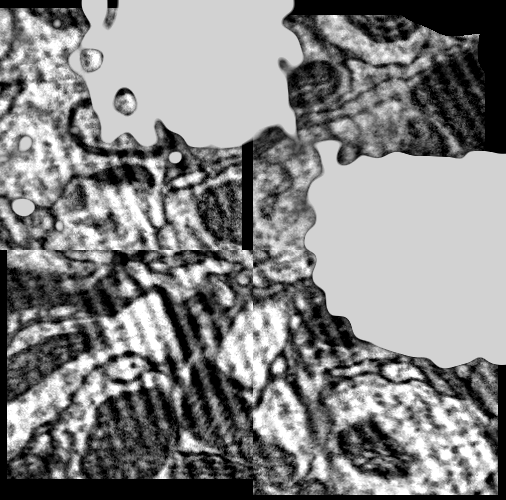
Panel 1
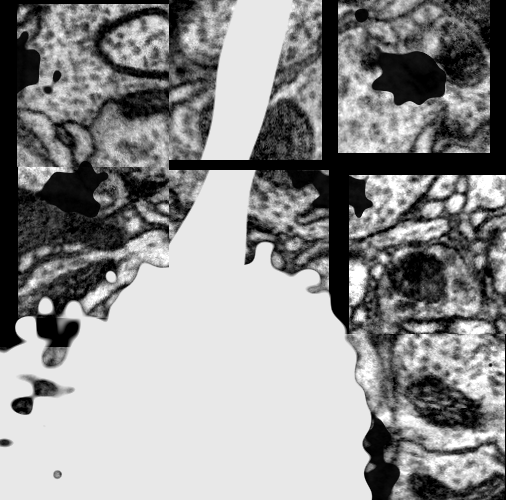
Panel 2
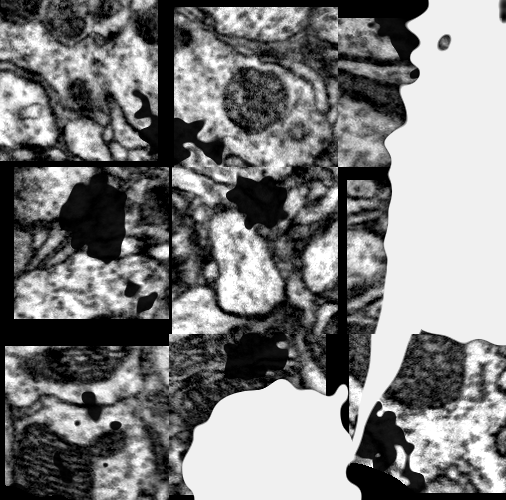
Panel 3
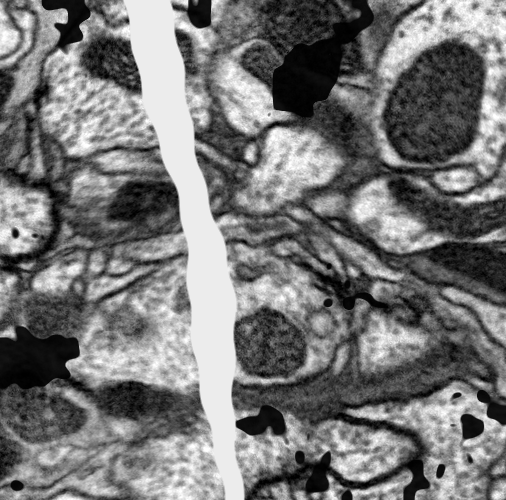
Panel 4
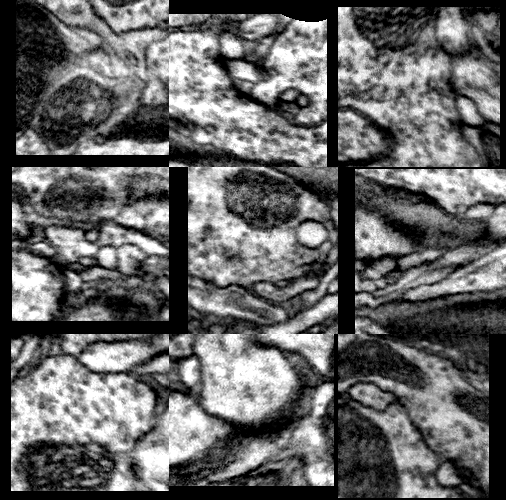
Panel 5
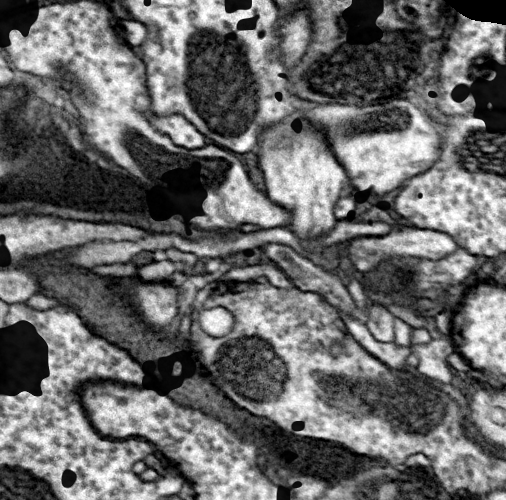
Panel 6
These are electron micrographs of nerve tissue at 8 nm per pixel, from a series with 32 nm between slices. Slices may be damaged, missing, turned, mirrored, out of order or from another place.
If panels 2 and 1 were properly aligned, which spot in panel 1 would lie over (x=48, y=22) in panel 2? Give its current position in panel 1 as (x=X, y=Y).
(x=22, y=100)

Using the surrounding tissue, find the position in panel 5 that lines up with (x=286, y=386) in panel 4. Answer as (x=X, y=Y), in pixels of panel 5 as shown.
(x=285, y=172)

